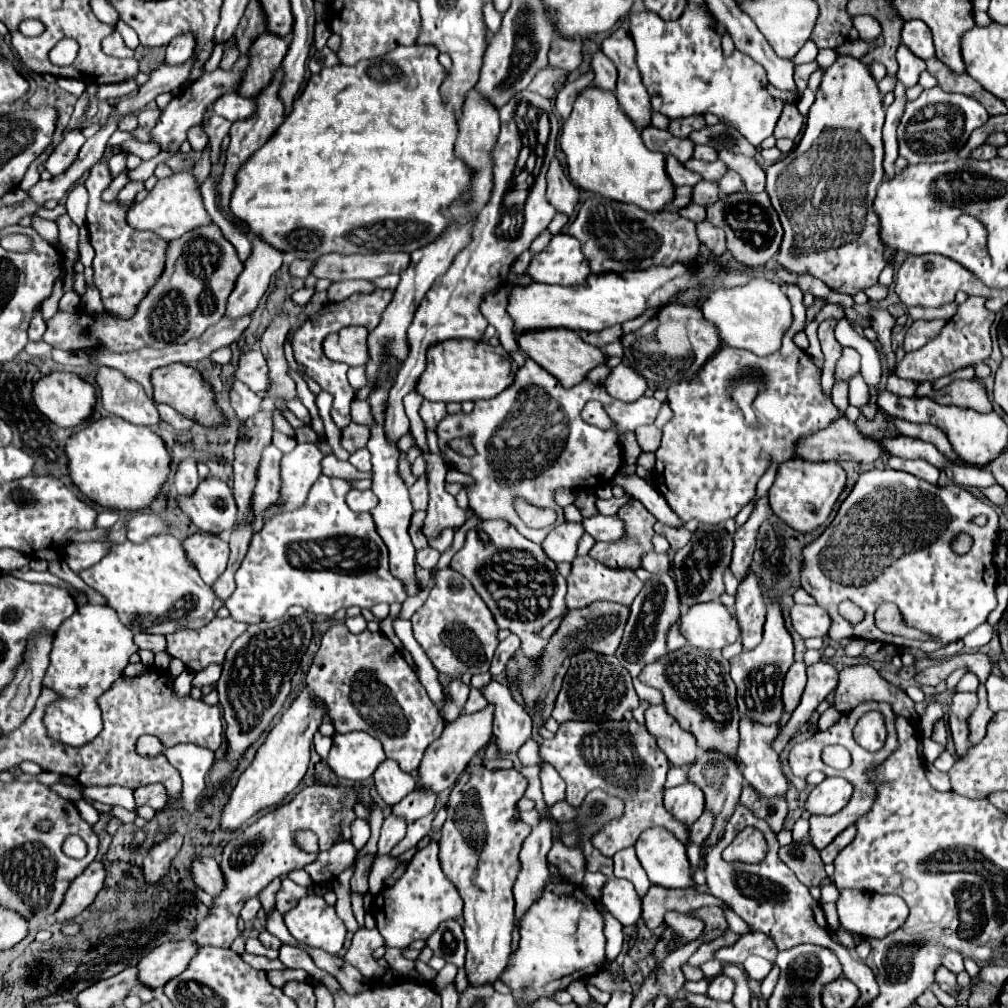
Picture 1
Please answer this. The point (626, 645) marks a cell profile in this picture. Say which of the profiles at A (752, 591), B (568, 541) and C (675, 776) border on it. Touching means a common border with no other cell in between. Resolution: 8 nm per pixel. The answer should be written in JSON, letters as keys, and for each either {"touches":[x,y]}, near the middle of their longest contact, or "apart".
{"A":"apart","B":"apart","C":"apart"}

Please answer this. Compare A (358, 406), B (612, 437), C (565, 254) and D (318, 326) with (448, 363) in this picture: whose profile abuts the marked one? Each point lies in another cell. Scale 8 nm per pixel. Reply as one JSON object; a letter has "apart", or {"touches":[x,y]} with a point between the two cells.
{"A":"apart","B":{"touches":[501,391]},"C":"apart","D":"apart"}

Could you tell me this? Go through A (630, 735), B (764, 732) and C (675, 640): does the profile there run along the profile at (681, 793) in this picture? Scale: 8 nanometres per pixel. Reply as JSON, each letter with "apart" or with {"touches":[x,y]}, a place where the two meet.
{"A":{"touches":[672,813]},"B":"apart","C":"apart"}

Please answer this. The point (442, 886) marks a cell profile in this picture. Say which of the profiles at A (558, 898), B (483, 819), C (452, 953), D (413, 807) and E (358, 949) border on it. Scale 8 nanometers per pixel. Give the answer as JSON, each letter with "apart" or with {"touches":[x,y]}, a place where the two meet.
{"A":"apart","B":{"touches":[449,879]},"C":{"touches":[439,925]},"D":"apart","E":{"touches":[381,935]}}

